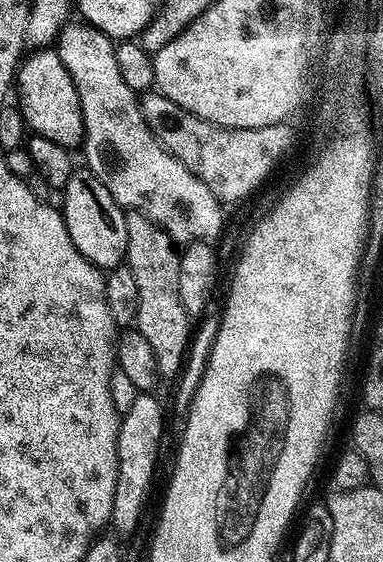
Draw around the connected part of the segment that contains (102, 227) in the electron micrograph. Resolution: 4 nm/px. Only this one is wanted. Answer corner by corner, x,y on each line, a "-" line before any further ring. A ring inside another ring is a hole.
89,169
73,170
70,181
62,188
62,214
70,240
82,257
100,271
107,273
127,260
128,217
125,208
116,203
110,190

